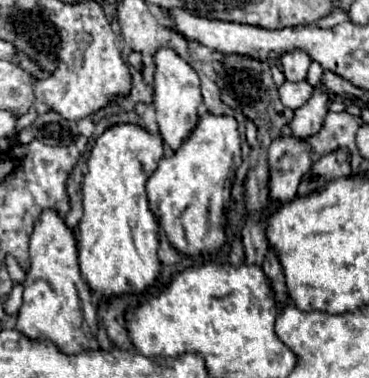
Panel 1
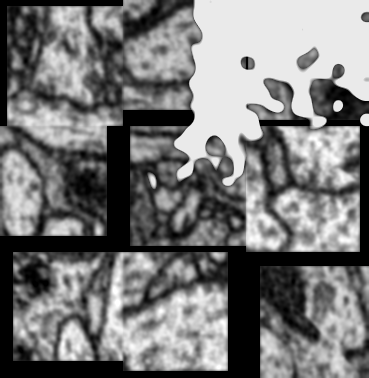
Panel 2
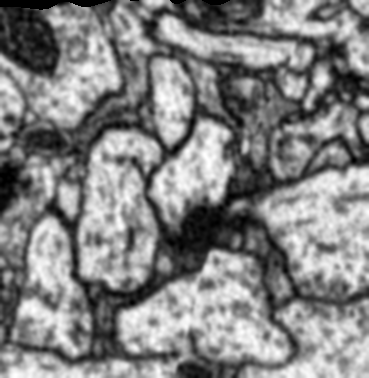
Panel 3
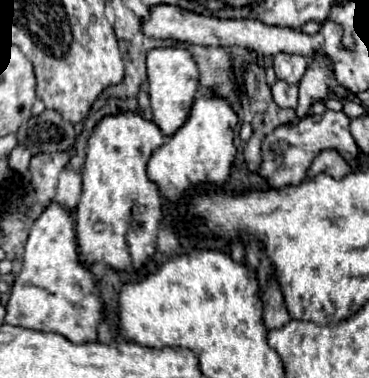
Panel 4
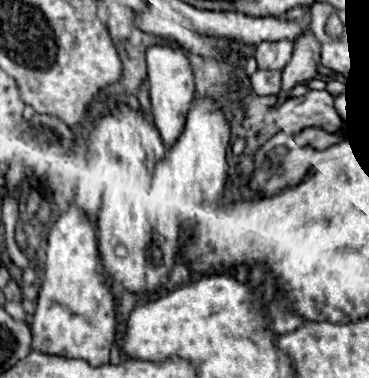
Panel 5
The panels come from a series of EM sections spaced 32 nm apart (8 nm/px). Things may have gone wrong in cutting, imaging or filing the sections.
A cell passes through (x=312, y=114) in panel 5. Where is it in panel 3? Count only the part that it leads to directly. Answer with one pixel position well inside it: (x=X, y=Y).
(x=293, y=145)

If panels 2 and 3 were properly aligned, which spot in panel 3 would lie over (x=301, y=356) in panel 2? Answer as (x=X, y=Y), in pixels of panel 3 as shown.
(x=36, y=91)

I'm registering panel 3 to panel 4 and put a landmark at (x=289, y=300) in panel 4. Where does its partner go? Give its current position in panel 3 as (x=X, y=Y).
(x=292, y=281)

